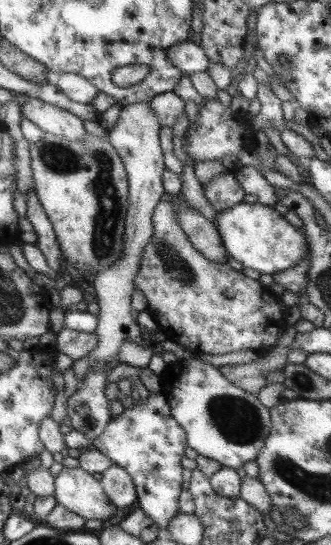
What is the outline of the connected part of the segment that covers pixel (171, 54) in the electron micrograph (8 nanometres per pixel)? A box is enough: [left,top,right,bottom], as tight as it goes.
[166,41,208,75]

